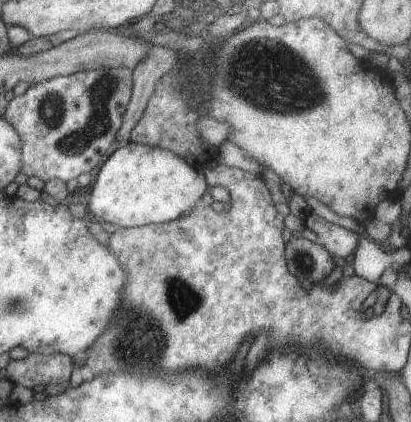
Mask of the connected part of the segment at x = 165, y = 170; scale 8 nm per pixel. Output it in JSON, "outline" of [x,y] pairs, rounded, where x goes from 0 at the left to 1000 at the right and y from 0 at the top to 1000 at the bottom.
{"outline":[[[311,332],[265,360],[255,382],[231,403],[231,424],[219,448],[212,498],[246,524],[292,538],[343,538],[365,528],[394,531],[457,507],[504,457],[489,403],[477,403],[455,379],[418,358],[367,348]]]}

